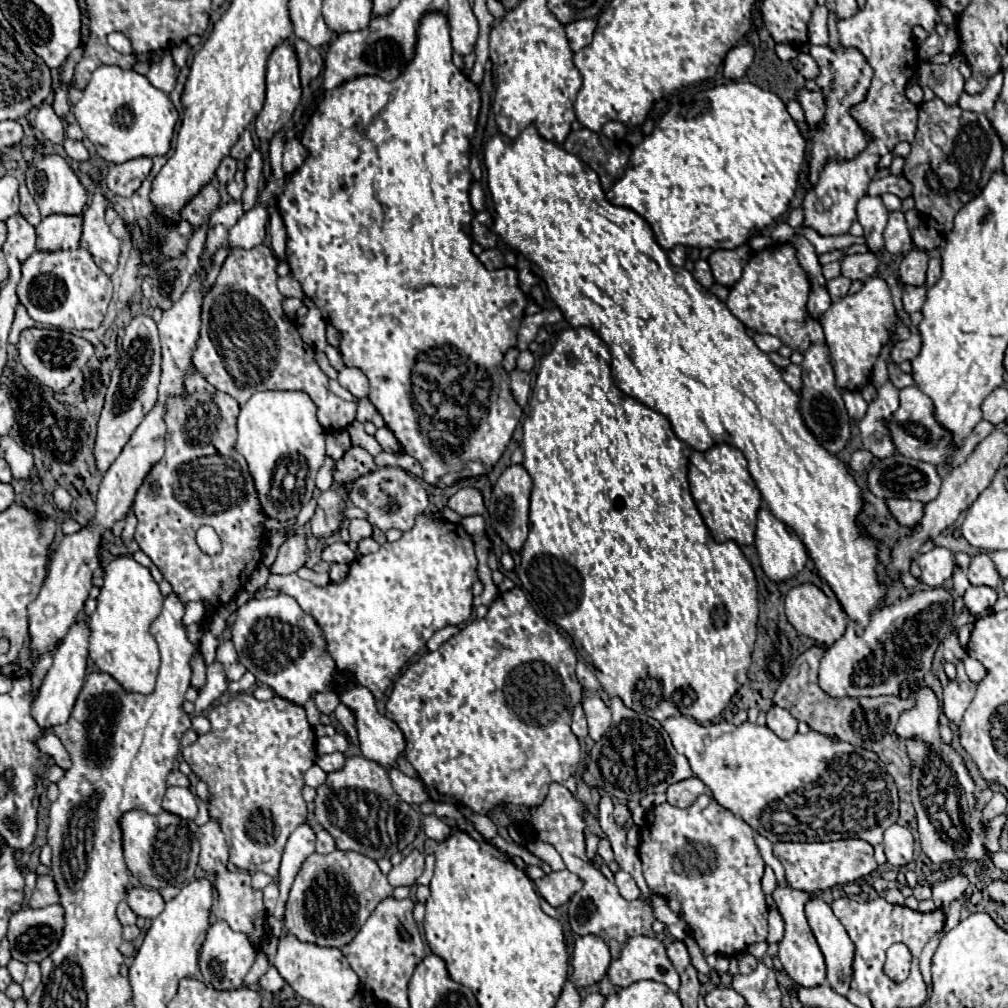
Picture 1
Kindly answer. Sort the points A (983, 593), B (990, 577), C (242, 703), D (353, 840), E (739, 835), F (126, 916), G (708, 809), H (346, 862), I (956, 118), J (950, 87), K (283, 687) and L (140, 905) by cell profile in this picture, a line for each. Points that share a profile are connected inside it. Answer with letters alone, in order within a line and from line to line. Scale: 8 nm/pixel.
A
B
C
D
E G
F
H
I
J
K
L

